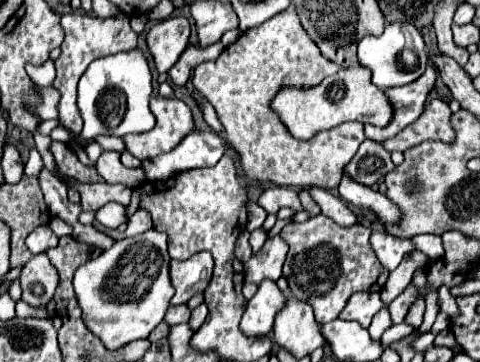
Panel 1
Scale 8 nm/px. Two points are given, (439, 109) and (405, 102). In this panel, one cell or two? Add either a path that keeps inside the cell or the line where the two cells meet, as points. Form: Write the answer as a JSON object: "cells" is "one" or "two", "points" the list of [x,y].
{"cells":"two","points":[[382,143],[394,138],[403,128],[418,120],[419,116],[425,111],[428,101]]}

